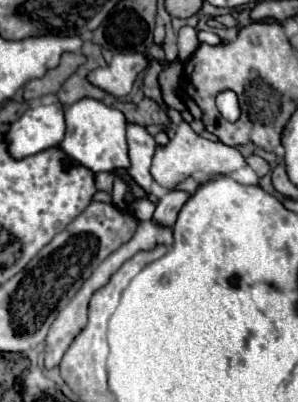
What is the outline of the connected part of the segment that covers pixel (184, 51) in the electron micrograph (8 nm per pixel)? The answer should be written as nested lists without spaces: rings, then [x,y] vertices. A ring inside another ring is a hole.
[[[181,27],[177,33],[177,47],[179,47],[179,61],[185,63],[193,51],[197,49],[197,31],[193,27]]]

